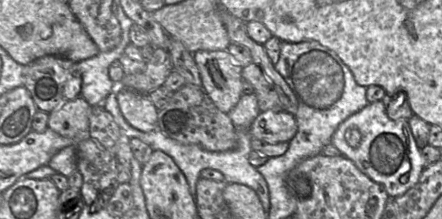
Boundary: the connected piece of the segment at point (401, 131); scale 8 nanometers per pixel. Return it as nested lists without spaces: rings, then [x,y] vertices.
[[[379,100],[342,122],[332,136],[331,144],[351,160],[371,180],[381,185],[390,198],[403,195],[418,182],[425,168],[421,149],[405,119],[392,120]]]

